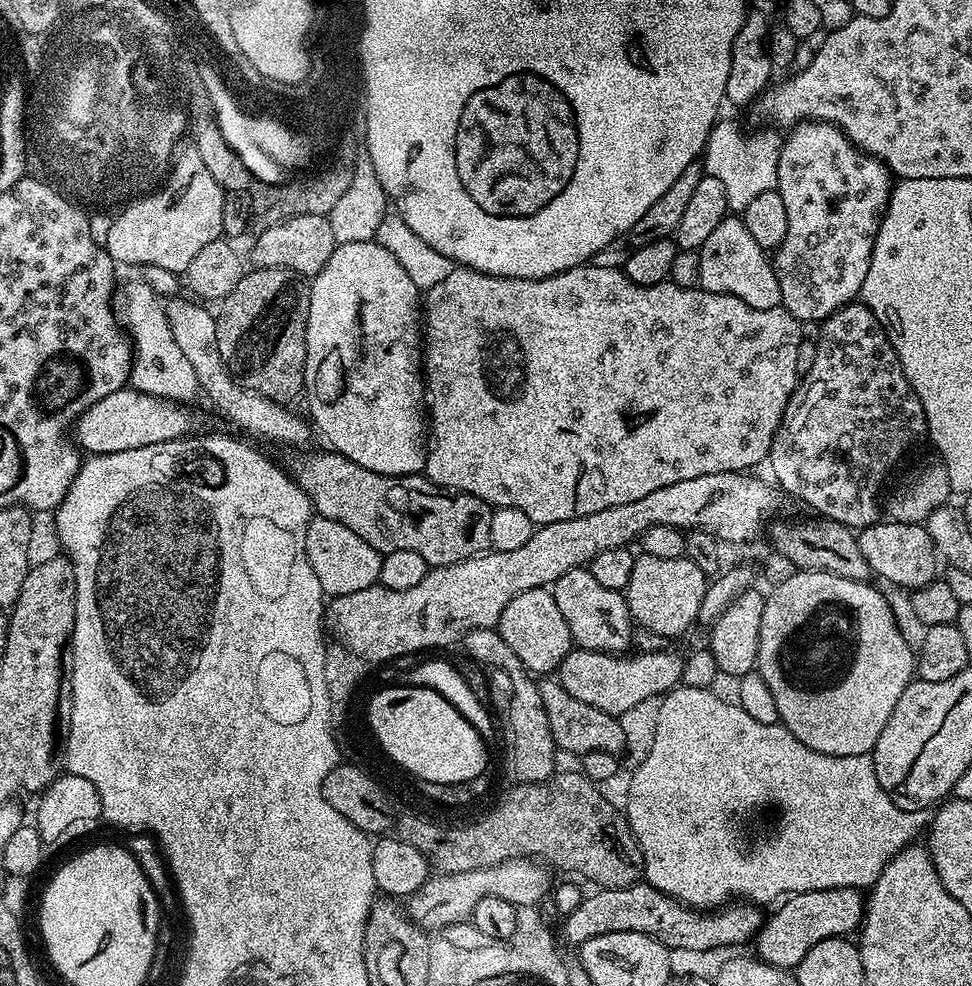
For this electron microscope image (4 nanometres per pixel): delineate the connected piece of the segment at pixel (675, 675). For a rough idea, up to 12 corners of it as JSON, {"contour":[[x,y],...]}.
{"contour":[[576,646],[558,679],[570,698],[620,718],[681,683],[672,651]]}

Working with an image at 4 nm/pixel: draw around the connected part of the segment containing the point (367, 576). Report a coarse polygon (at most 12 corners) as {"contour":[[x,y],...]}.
{"contour":[[313,515],[306,554],[325,597],[366,590],[382,554]]}

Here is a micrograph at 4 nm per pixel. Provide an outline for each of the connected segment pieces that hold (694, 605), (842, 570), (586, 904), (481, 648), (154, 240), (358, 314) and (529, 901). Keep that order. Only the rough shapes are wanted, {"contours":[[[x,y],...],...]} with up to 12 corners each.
{"contours":[[[636,556],[639,627],[669,638],[700,616],[709,581],[687,558]],[[833,520],[773,523],[798,570],[867,581],[857,533]],[[646,882],[597,887],[563,917],[569,945],[646,934],[670,950],[744,944],[751,902],[693,910]],[[475,628],[471,659],[510,674],[504,768],[516,784],[556,772],[540,685],[496,628]],[[196,147],[113,215],[117,265],[183,274],[221,239],[225,191]],[[375,240],[311,277],[304,391],[350,462],[423,473],[422,292]],[[531,859],[429,875],[407,897],[423,930],[471,917],[493,896],[537,905],[554,880]]]}

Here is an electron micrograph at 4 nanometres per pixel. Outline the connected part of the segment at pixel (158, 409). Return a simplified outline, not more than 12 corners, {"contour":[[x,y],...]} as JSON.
{"contour":[[125,386],[78,417],[93,456],[195,433],[188,408]]}

